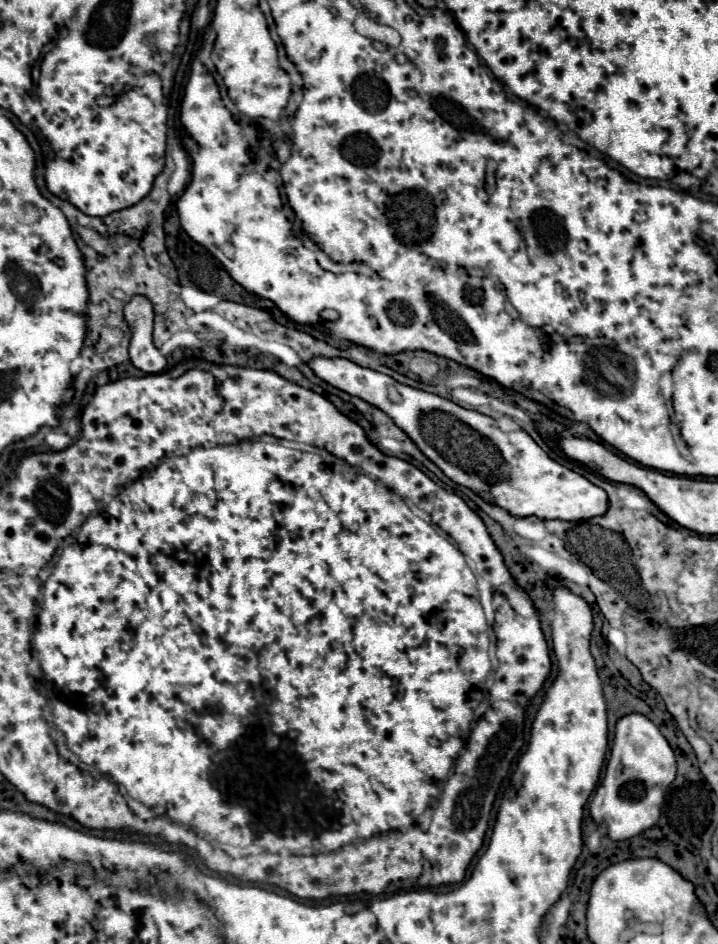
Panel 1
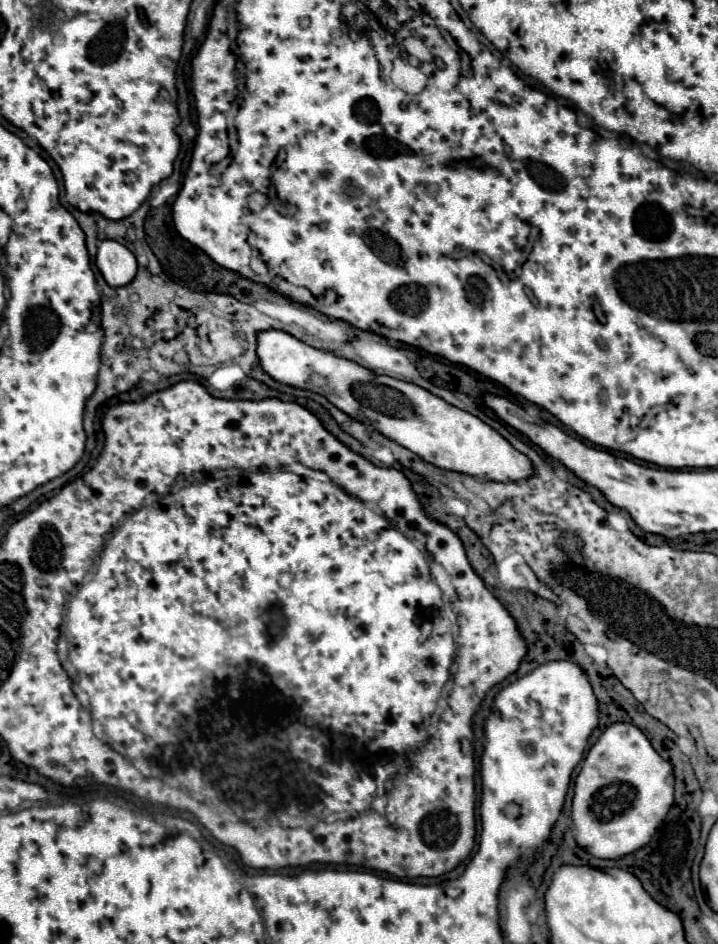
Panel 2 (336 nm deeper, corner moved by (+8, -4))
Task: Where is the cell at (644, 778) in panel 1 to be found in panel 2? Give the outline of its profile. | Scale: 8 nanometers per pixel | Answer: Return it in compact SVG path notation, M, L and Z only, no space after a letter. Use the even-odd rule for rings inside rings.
M616 722L604 730L598 742L584 758L582 770L574 786L572 822L576 826L576 842L596 858L620 858L650 842L660 822L666 818L674 800L674 774L672 766L652 748L650 740L640 728L626 722Z

